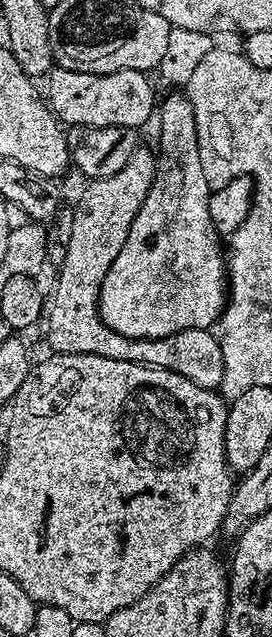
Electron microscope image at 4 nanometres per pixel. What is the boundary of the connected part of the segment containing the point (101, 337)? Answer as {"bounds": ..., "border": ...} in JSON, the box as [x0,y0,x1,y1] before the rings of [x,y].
{"bounds":[47,147,223,390],"border":[[[138,147],[120,171],[115,171],[115,175],[107,175],[107,179],[93,179],[86,184],[89,186],[82,191],[73,209],[65,258],[61,261],[57,282],[47,301],[50,350],[53,353],[103,355],[103,359],[150,365],[152,369],[166,369],[183,375],[204,389],[220,390],[223,383],[223,351],[219,351],[216,332],[188,329],[159,339],[135,339],[119,335],[119,331],[111,331],[101,318],[99,291],[103,287],[103,279],[107,279],[107,271],[111,271],[111,263],[115,263],[123,243],[127,243],[127,231],[131,231],[131,223],[135,221],[156,173],[154,150]]]}

